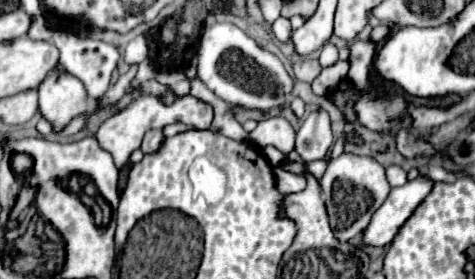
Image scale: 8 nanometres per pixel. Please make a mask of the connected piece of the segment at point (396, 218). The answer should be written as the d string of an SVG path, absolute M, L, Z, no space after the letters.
M418 176L400 188L392 188L386 202L374 212L370 226L364 230L364 242L372 246L390 244L424 198L432 192L432 188L434 180L428 176Z

